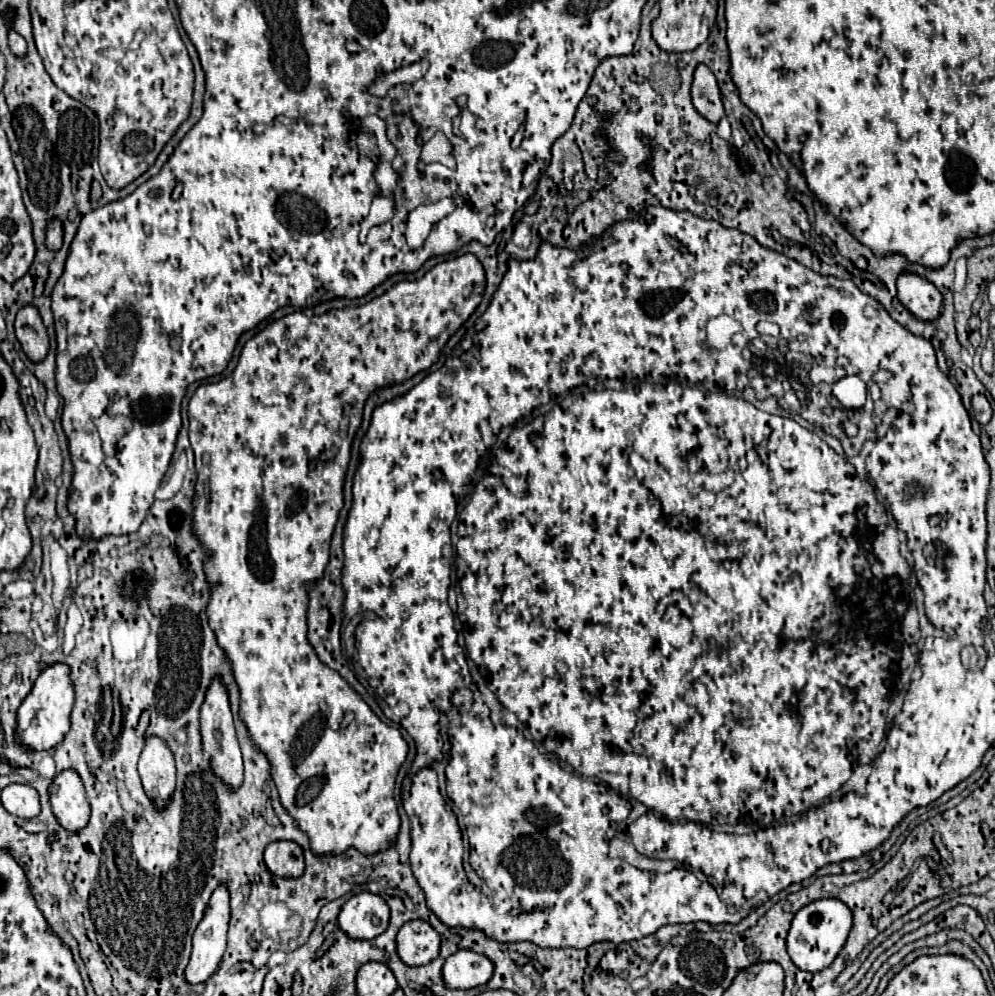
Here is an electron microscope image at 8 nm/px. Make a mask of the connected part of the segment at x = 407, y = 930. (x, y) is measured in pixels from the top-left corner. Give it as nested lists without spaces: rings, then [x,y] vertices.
[[[410,920],[398,930],[396,950],[406,966],[428,964],[438,956],[440,934],[424,920]]]

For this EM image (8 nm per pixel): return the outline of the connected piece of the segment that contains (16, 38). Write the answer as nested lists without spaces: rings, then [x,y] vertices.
[[[10,32],[8,42],[10,42],[10,50],[12,50],[14,56],[18,56],[18,58],[24,58],[24,56],[26,56],[26,52],[28,52],[28,50],[26,50],[26,40],[24,40],[20,34]]]

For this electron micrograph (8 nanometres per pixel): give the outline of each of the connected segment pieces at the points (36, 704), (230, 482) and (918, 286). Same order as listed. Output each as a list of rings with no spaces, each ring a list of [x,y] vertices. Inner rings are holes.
[[[54,662],[40,672],[32,692],[18,708],[16,742],[26,744],[32,750],[48,750],[58,746],[64,734],[70,730],[72,706],[74,706],[74,684],[70,680],[70,666],[64,662]]]
[[[464,254],[454,260],[446,260],[436,264],[432,270],[428,270],[420,280],[404,280],[392,286],[388,292],[384,292],[380,298],[374,298],[372,302],[364,306],[352,306],[342,310],[330,310],[324,316],[304,316],[302,312],[288,314],[280,320],[270,322],[262,332],[258,332],[254,338],[250,338],[240,354],[238,366],[232,372],[232,376],[220,380],[218,384],[202,384],[194,392],[188,404],[188,418],[190,418],[190,444],[196,456],[196,472],[198,472],[198,484],[196,484],[196,500],[194,500],[194,534],[198,540],[210,550],[210,560],[204,564],[208,582],[212,582],[212,598],[206,608],[206,614],[210,618],[210,626],[216,632],[218,644],[224,648],[238,688],[240,688],[240,718],[248,726],[248,732],[254,740],[254,744],[270,758],[272,770],[274,770],[274,782],[280,792],[282,806],[288,810],[288,814],[298,822],[300,830],[304,830],[310,838],[310,846],[314,854],[338,854],[348,848],[356,848],[362,854],[370,856],[382,850],[388,850],[396,844],[398,832],[400,832],[400,816],[398,806],[394,800],[394,782],[398,776],[400,766],[404,764],[408,756],[408,744],[404,742],[402,734],[396,728],[390,728],[384,724],[370,706],[360,698],[360,694],[336,672],[330,670],[326,664],[322,664],[316,656],[312,646],[306,638],[306,590],[304,584],[310,580],[322,578],[324,566],[328,564],[328,548],[332,530],[338,520],[338,512],[344,504],[342,488],[344,488],[344,476],[350,462],[350,448],[356,430],[362,424],[362,412],[368,396],[380,388],[392,386],[396,382],[404,382],[406,378],[416,376],[422,370],[428,370],[440,356],[442,348],[446,346],[448,338],[468,320],[468,316],[478,308],[482,300],[482,290],[486,286],[484,268],[478,262],[474,254]],[[204,482],[210,482],[208,490],[202,490]]]
[[[906,270],[906,272],[900,272],[898,276],[898,300],[916,318],[934,320],[940,314],[942,294],[932,282]]]

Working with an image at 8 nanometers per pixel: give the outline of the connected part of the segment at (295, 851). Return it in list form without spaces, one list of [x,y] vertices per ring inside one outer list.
[[[276,840],[268,844],[264,862],[272,874],[282,878],[296,878],[304,872],[302,848],[292,840]]]

